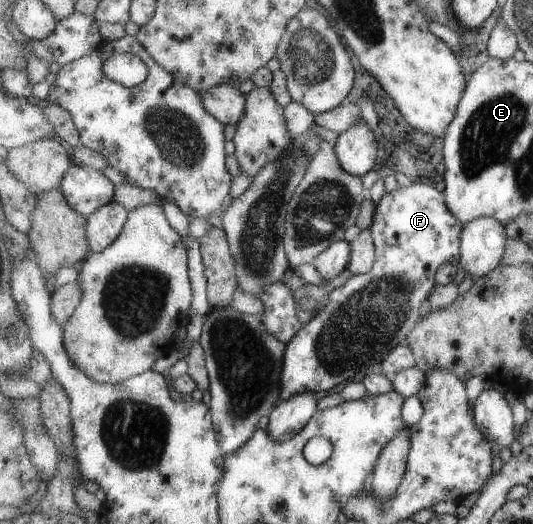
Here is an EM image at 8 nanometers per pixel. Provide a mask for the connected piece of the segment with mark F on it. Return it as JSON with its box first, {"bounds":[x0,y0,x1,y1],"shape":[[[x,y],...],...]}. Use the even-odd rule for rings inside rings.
{"bounds":[280,184,464,400],"shape":[[[415,184],[408,188],[397,187],[396,190],[387,192],[383,195],[380,201],[376,204],[375,217],[370,227],[374,242],[376,245],[376,262],[370,272],[364,274],[354,274],[354,276],[340,288],[330,291],[330,302],[320,311],[309,323],[304,324],[303,329],[297,333],[295,337],[286,345],[287,350],[284,357],[284,370],[281,372],[281,393],[280,399],[286,400],[294,395],[313,392],[321,393],[321,391],[331,391],[333,387],[341,387],[344,383],[351,381],[353,375],[357,375],[359,371],[365,371],[365,367],[383,363],[388,357],[388,353],[395,350],[397,346],[403,344],[408,345],[408,333],[416,326],[416,323],[421,319],[421,303],[428,299],[432,294],[433,286],[436,283],[436,273],[443,263],[454,263],[458,265],[461,261],[461,242],[462,233],[464,231],[464,223],[457,219],[456,215],[449,209],[446,202],[446,193],[439,191],[437,188],[425,185]]]}

